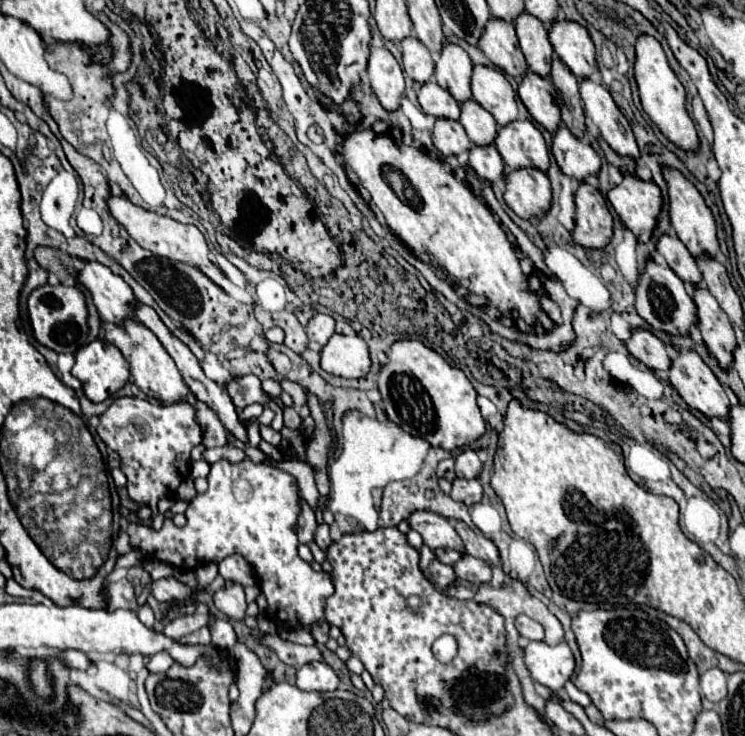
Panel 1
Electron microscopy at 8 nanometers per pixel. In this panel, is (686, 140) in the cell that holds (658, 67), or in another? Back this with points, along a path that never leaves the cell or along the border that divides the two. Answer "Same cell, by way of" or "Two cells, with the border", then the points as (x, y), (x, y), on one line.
Same cell, by way of (676, 133)

